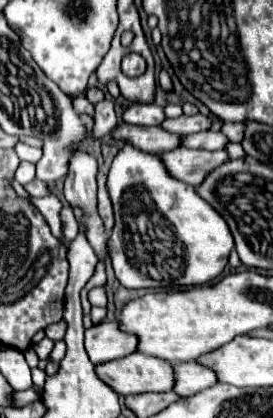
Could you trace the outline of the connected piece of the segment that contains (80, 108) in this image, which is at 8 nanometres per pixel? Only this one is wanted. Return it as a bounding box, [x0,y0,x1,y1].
[72,95,94,117]

